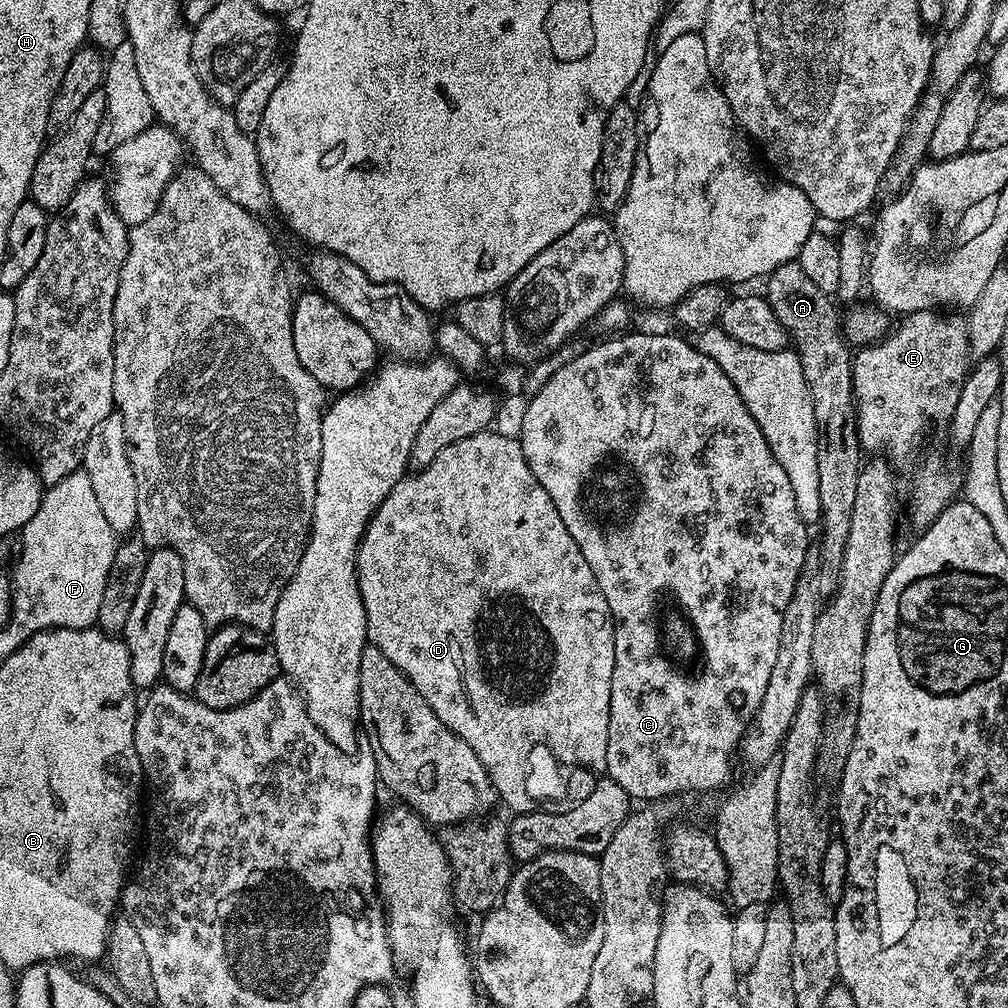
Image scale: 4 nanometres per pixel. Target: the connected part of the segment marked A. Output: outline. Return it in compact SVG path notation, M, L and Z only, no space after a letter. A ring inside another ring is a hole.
M796 260L786 262L778 266L766 277L768 285L762 289L768 305L774 310L774 314L784 329L788 331L794 351L802 366L804 381L808 387L808 393L814 406L814 422L818 434L818 498L820 499L820 570L818 584L825 593L836 591L836 585L840 583L840 571L842 570L842 558L846 558L846 538L850 538L850 514L854 514L854 494L858 486L860 469L862 467L862 444L854 435L854 393L852 391L852 357L853 349L846 343L842 333L842 320L836 308L832 305L833 297L827 292L818 290L814 282L802 270L802 266Z

